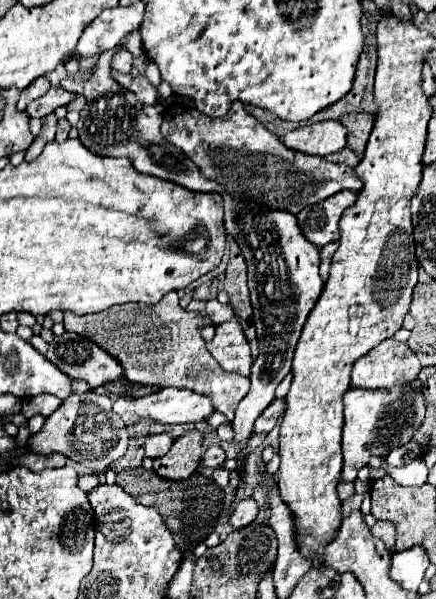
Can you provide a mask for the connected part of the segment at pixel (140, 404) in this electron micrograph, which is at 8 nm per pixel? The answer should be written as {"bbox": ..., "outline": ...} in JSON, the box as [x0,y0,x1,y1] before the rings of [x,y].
{"bbox":[112,388,214,426],"outline":[[[162,388],[160,392],[146,394],[142,398],[118,398],[112,410],[124,420],[126,426],[136,424],[140,420],[154,420],[160,424],[186,424],[186,422],[206,420],[214,412],[212,402],[206,396],[196,394],[192,390],[178,390],[178,388]]]}

